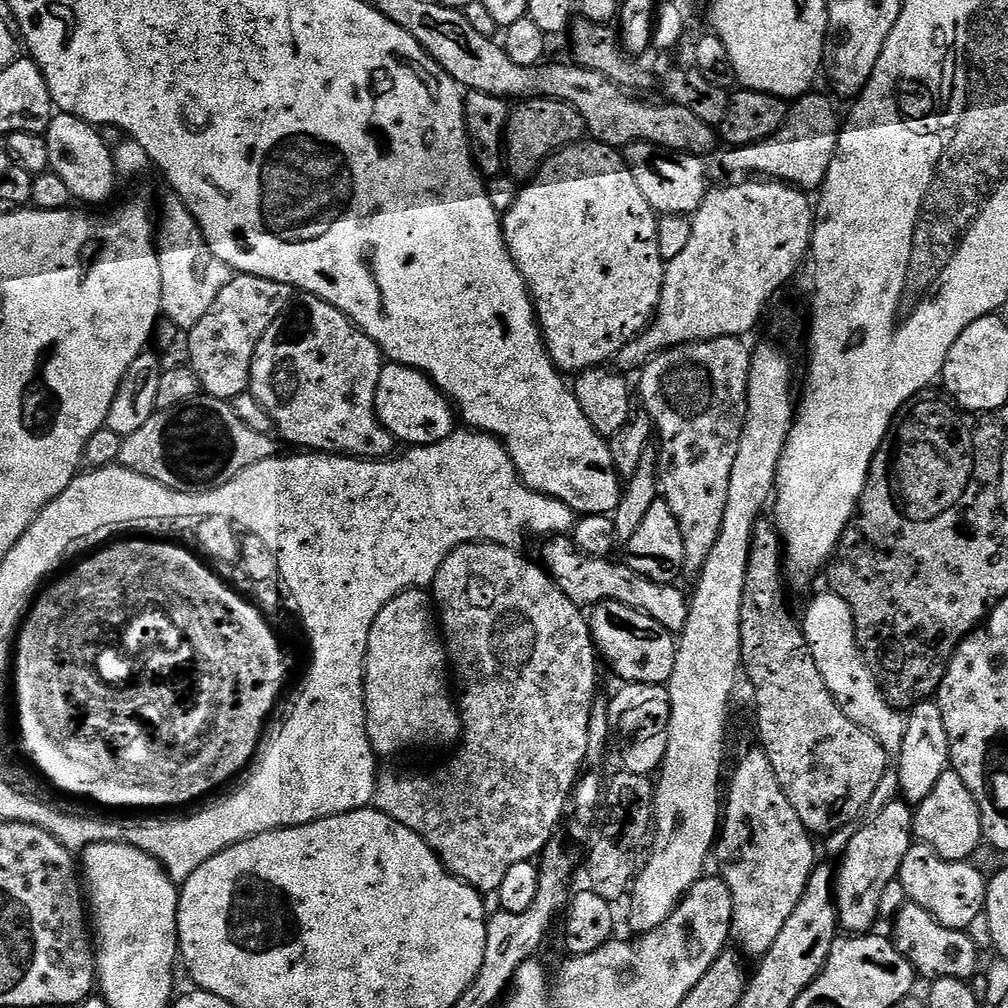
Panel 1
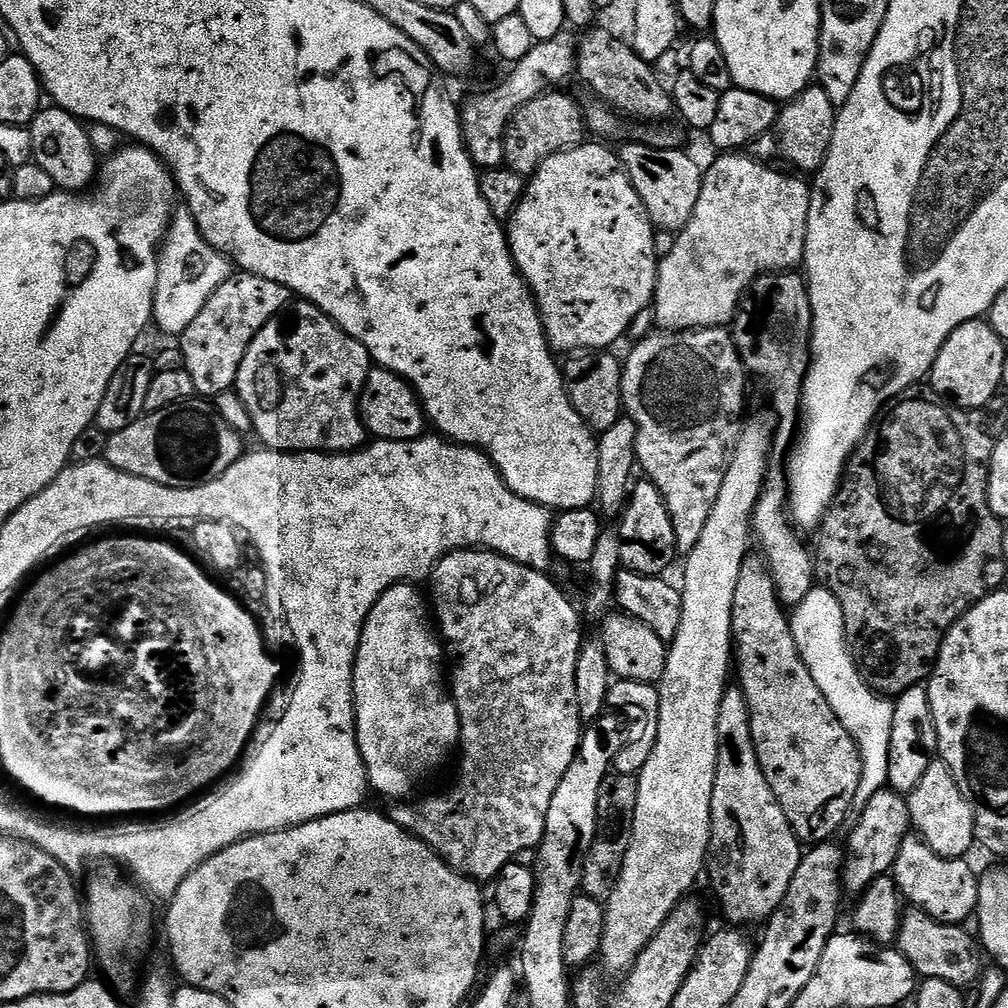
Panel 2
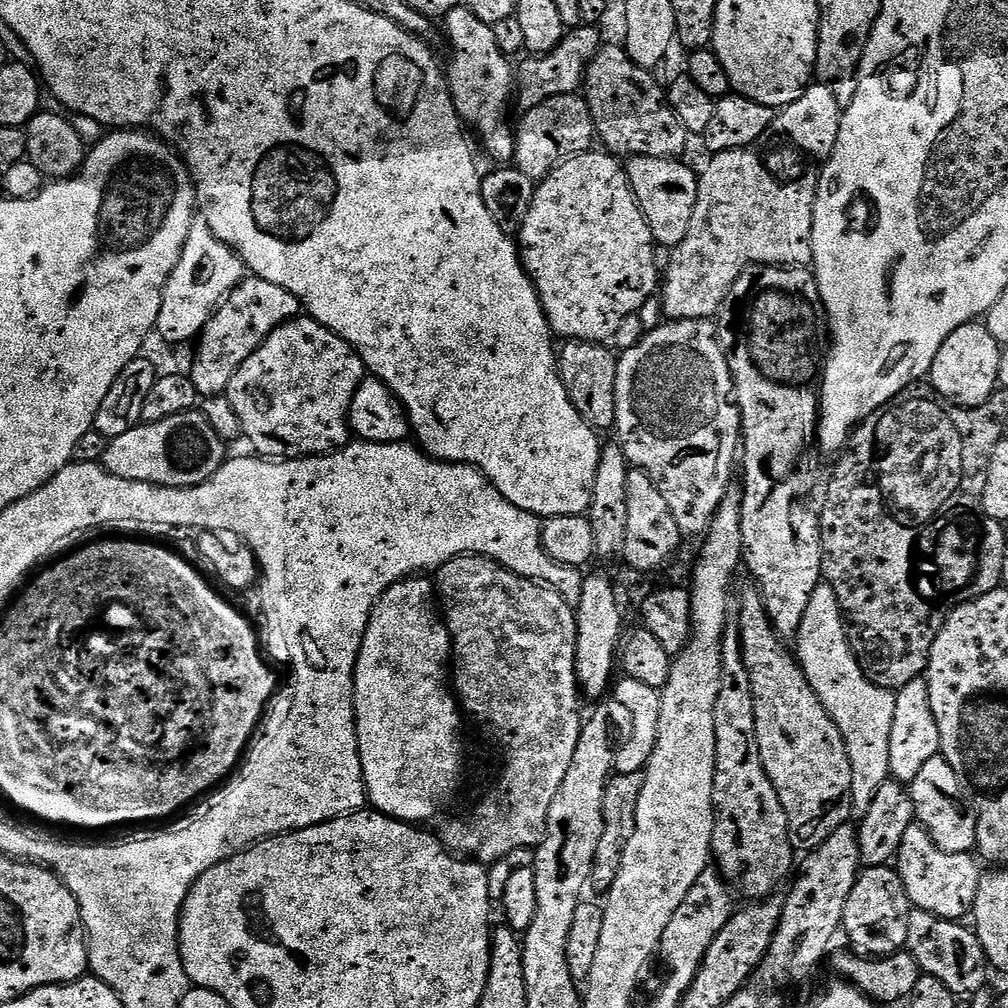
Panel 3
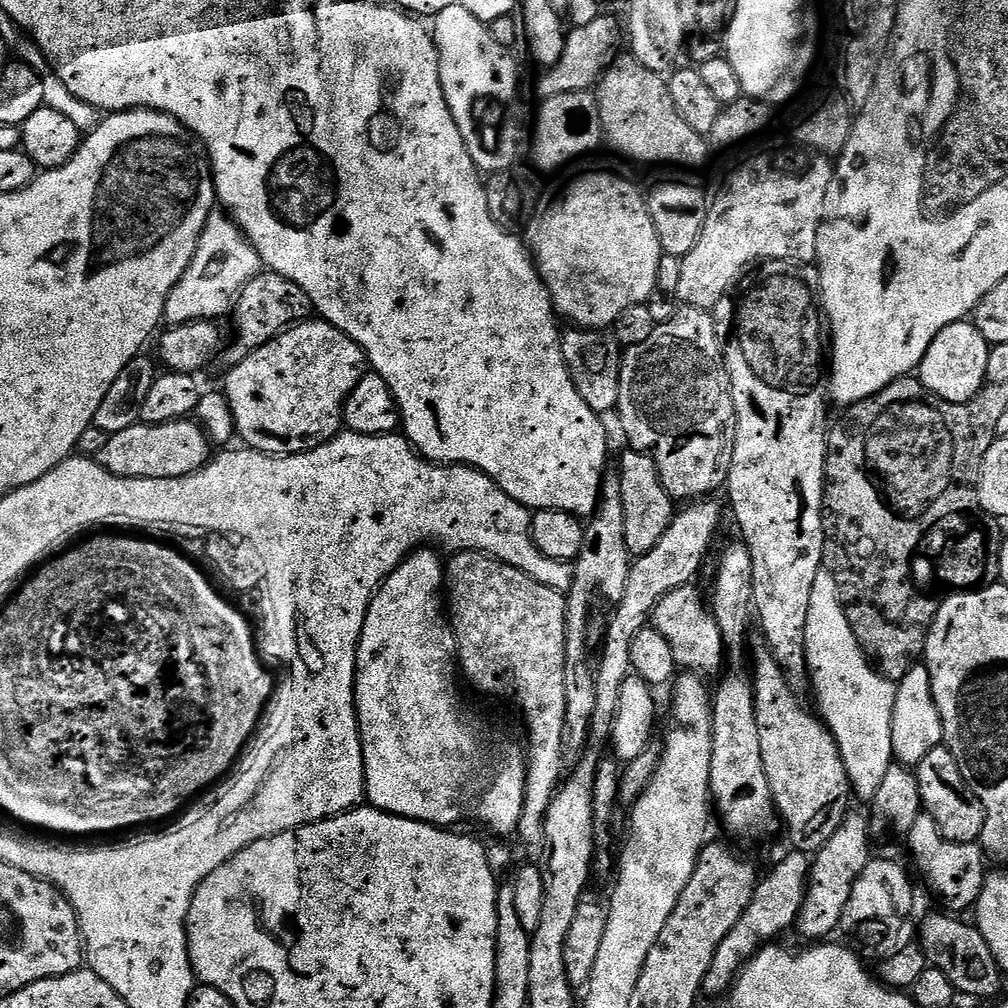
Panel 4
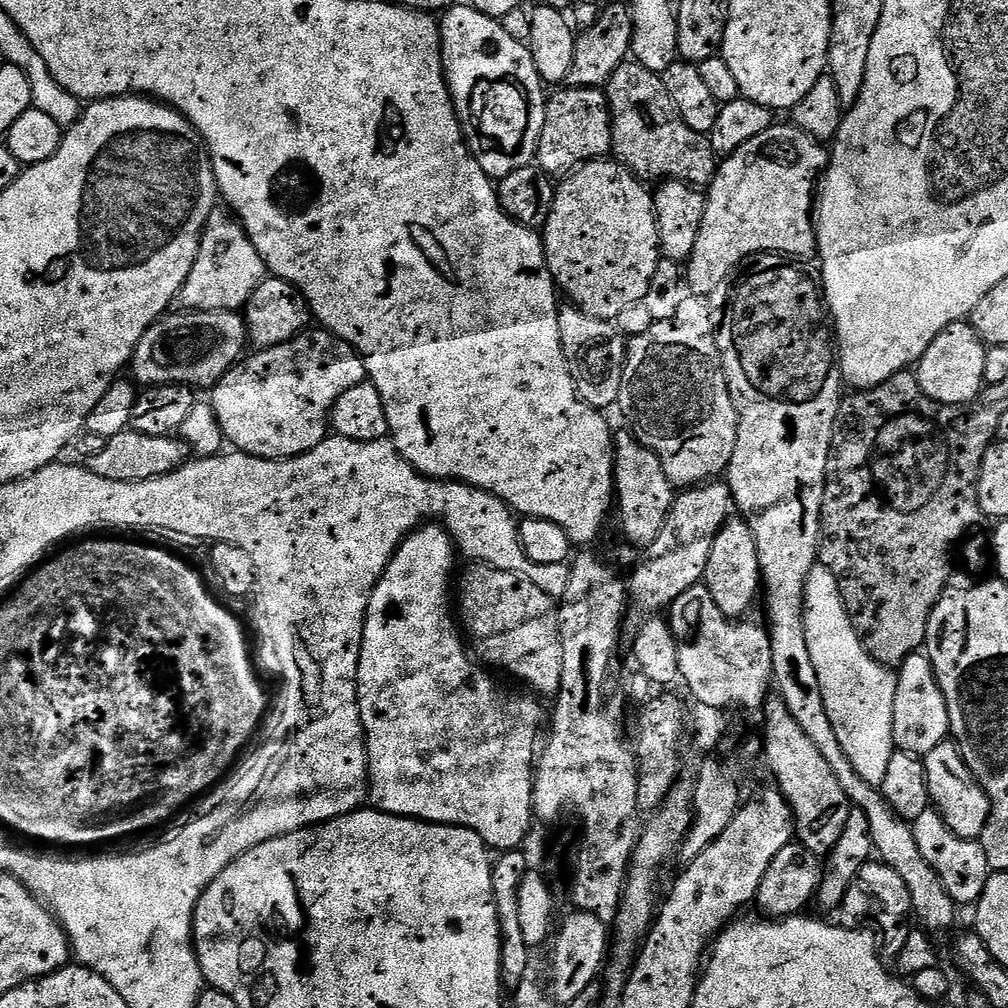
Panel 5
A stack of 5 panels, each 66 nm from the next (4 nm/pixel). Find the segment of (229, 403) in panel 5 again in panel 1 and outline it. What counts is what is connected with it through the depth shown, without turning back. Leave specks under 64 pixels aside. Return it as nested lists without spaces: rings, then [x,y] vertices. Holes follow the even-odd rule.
[[[308,302],[312,304],[296,304],[289,312],[281,311],[270,323],[268,329],[256,341],[248,371],[246,373],[246,388],[251,396],[264,408],[266,414],[271,418],[275,431],[280,431],[281,441],[289,440],[293,444],[293,449],[307,450],[312,454],[335,454],[337,456],[351,456],[353,458],[372,458],[377,455],[376,448],[380,448],[386,441],[385,433],[376,422],[373,409],[370,407],[370,392],[375,389],[376,375],[380,373],[382,367],[382,353],[363,332],[357,330],[345,317],[341,316],[334,308],[328,307],[323,302]]]

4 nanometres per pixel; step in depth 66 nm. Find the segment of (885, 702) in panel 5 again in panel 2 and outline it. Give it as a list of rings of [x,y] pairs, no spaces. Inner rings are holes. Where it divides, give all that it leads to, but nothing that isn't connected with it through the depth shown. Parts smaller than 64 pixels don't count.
[[[812,587],[804,601],[791,609],[790,623],[802,662],[806,662],[806,670],[810,670],[814,682],[818,682],[818,690],[822,690],[826,702],[830,702],[834,714],[842,721],[847,721],[848,716],[856,716],[850,720],[851,731],[856,734],[866,731],[868,716],[864,712],[875,710],[878,696],[864,679],[848,646],[842,606],[836,595],[829,588]]]

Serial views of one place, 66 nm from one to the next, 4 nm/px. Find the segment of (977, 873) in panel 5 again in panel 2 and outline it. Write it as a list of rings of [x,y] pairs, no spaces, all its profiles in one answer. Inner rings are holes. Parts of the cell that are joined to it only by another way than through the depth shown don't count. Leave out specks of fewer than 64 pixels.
[[[909,834],[904,837],[902,846],[898,850],[896,864],[892,868],[900,895],[905,901],[913,905],[913,909],[925,912],[941,924],[963,925],[964,920],[973,919],[976,903],[978,902],[978,886],[980,881],[977,873],[972,873],[967,859],[947,860],[937,856],[936,852],[919,835]]]

